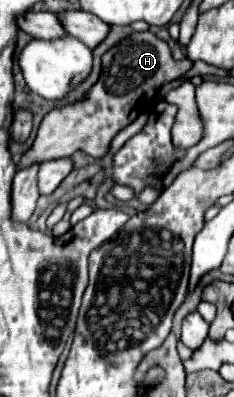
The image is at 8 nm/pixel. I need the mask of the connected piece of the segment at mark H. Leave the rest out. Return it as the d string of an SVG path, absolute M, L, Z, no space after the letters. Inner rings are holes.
M152 31L128 35L102 55L100 79L82 101L56 107L42 119L38 127L38 137L32 149L22 155L18 169L24 169L24 165L32 165L32 161L44 163L60 157L70 157L76 151L84 151L96 159L104 157L110 149L112 139L140 115L144 95L146 99L154 97L158 93L158 87L182 77L190 67L190 59L174 61L170 55L170 47Z

